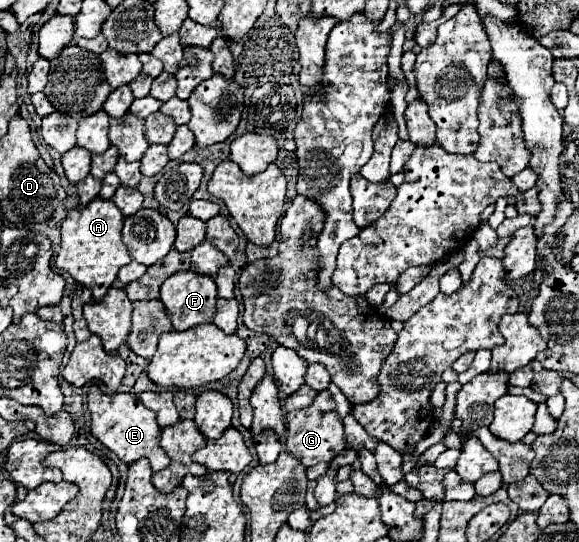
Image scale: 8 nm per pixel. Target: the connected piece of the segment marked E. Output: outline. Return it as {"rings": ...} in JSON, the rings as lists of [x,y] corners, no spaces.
{"rings":[[[91,390],[87,394],[89,398],[89,412],[91,412],[91,434],[107,446],[111,452],[115,452],[125,464],[131,464],[139,460],[141,456],[149,458],[151,468],[157,472],[169,464],[169,456],[159,446],[159,432],[157,416],[141,404],[141,400],[129,392],[125,394],[103,394],[101,390]]]}

